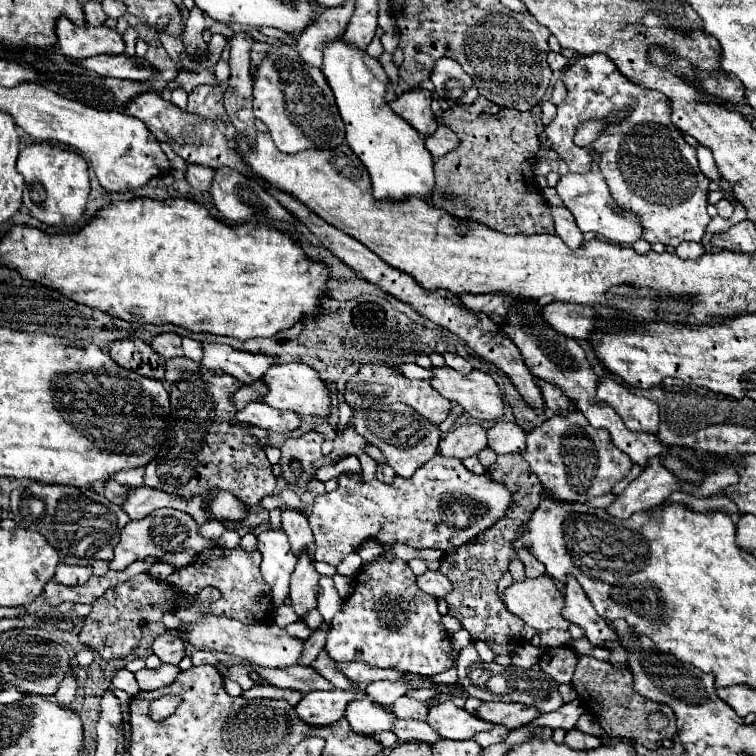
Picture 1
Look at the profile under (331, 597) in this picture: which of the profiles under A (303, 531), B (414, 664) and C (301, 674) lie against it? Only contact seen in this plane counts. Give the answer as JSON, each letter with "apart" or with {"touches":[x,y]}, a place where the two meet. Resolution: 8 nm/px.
{"A":"apart","B":{"touches":[336,612]},"C":"apart"}

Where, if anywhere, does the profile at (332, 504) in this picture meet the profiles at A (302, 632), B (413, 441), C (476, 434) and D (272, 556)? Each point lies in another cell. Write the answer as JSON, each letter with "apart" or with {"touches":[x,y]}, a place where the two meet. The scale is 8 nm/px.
{"A":"apart","B":{"touches":[418,468]},"C":{"touches":[449,456]},"D":"apart"}

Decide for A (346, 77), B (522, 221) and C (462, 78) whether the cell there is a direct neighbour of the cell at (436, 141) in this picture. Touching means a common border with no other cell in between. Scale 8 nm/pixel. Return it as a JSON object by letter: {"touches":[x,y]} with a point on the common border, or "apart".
{"A":{"touches":[427,148]},"B":{"touches":[457,138]},"C":"apart"}

